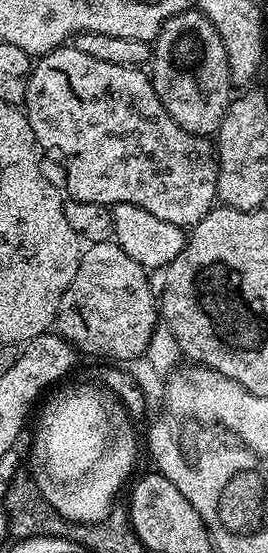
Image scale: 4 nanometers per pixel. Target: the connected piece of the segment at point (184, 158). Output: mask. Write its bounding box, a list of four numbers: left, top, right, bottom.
[24,44,218,228]

